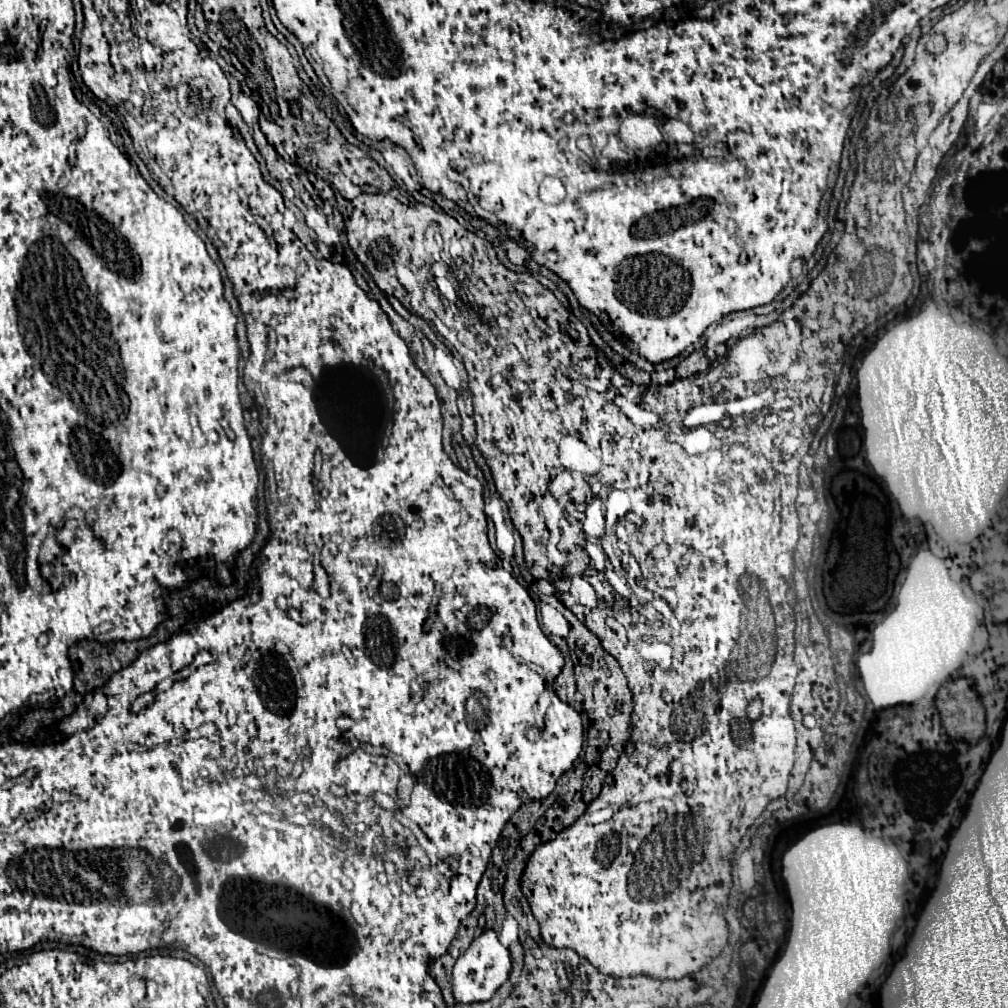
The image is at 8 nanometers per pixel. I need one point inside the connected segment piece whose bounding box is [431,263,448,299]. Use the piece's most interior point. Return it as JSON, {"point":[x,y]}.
{"point":[439,271]}

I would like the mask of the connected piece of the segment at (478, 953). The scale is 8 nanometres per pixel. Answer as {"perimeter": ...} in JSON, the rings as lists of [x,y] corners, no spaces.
{"perimeter":[[[486,931],[482,933],[478,939],[474,939],[474,943],[468,947],[466,953],[462,953],[456,959],[454,971],[452,971],[452,993],[454,999],[458,1003],[478,1003],[478,1001],[488,1001],[496,989],[508,981],[512,969],[512,961],[510,961],[510,953],[508,949],[498,941],[494,931]]]}

